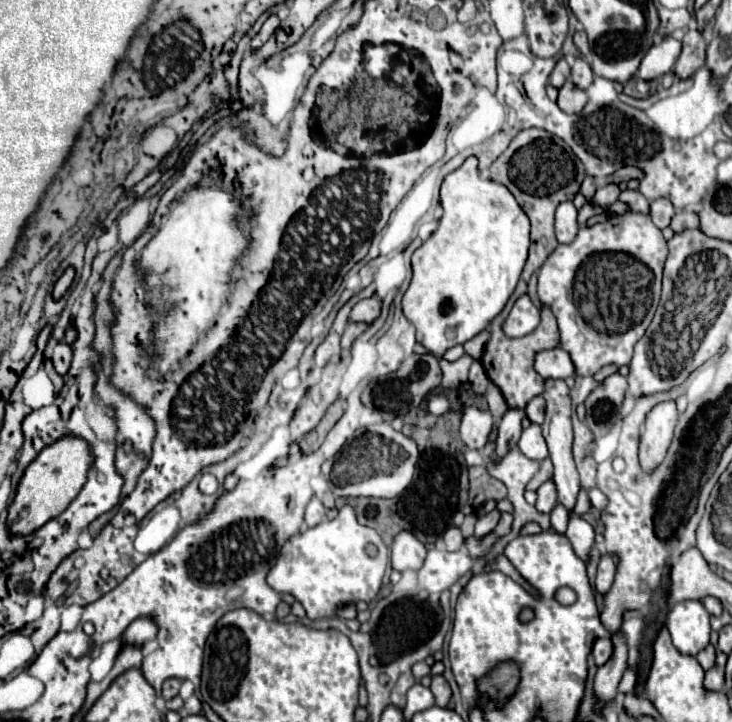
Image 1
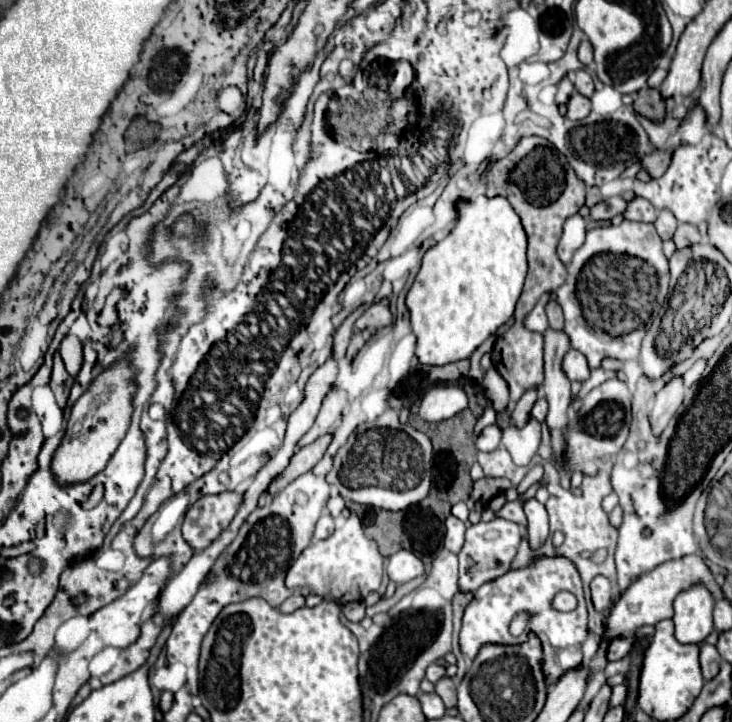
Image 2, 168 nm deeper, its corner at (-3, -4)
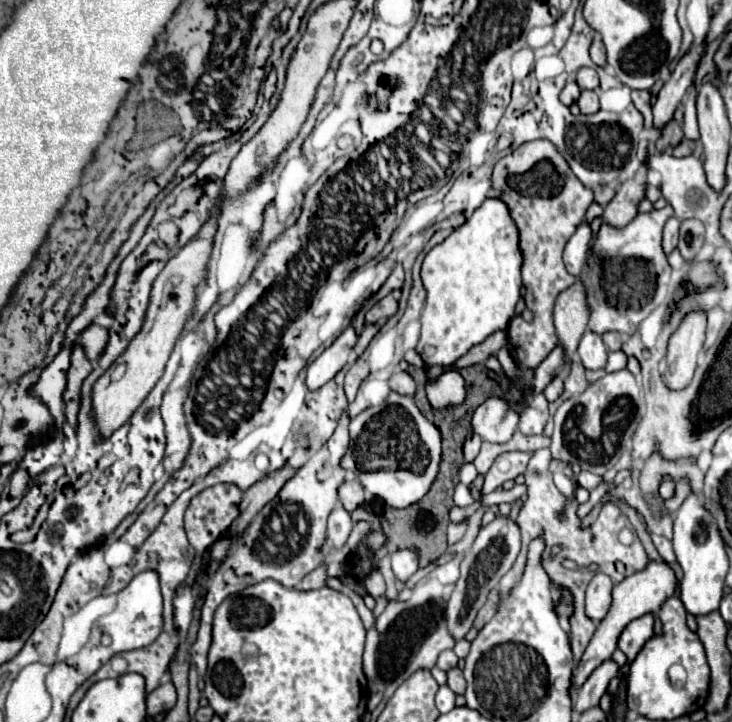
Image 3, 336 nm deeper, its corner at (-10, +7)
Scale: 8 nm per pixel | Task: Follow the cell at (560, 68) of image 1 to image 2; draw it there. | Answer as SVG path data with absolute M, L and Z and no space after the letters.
M565 77L565 79L561 79L561 83L557 85L557 103L567 103L567 99L571 97L571 93L573 93L573 83Z

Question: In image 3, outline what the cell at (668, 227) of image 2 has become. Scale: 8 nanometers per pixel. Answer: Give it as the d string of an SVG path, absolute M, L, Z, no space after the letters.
M676 216L668 218L666 226L664 226L664 252L670 254L676 244L678 244L678 230L680 230L680 220Z

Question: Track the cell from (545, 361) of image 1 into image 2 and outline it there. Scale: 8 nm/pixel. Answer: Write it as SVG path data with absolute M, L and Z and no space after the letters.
M571 349L565 359L563 359L563 371L567 373L567 377L571 381L585 381L589 379L589 365L583 353L579 353L577 349Z

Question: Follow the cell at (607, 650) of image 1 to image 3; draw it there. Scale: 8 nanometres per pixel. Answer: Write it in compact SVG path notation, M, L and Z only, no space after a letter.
M646 614L646 616L640 616L640 618L632 620L624 628L624 632L620 634L618 648L626 654L628 664L632 664L632 660L638 656L638 652L642 650L642 646L646 644L646 640L652 638L652 634L654 634L652 626L654 626L654 616Z

